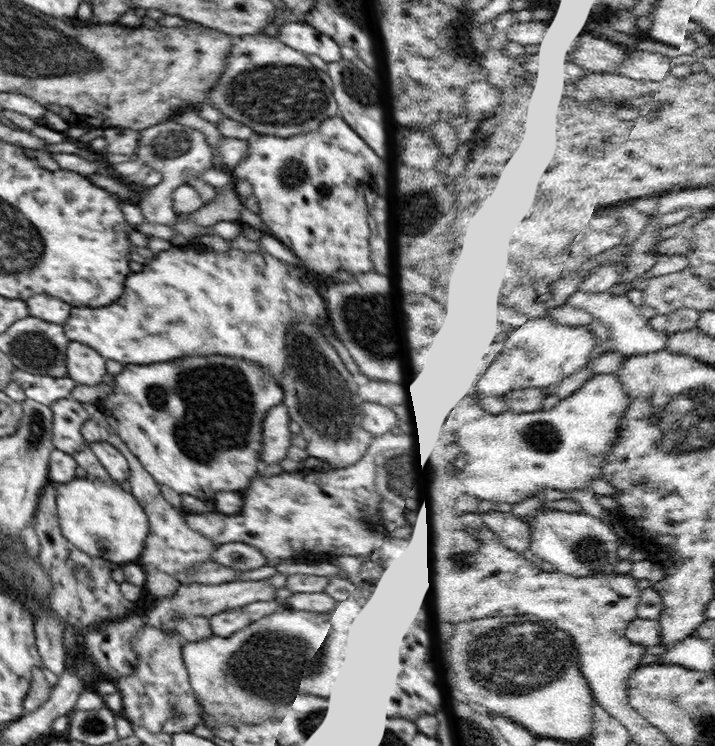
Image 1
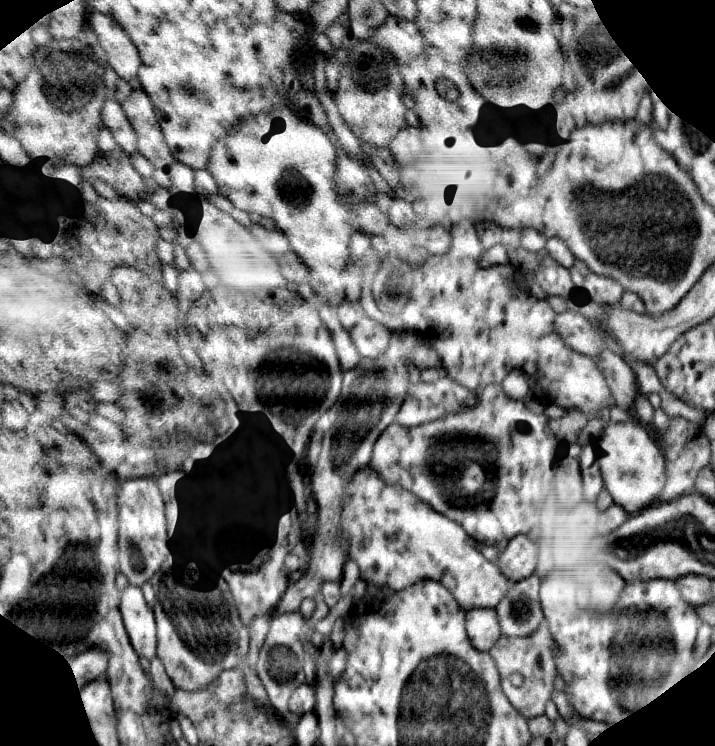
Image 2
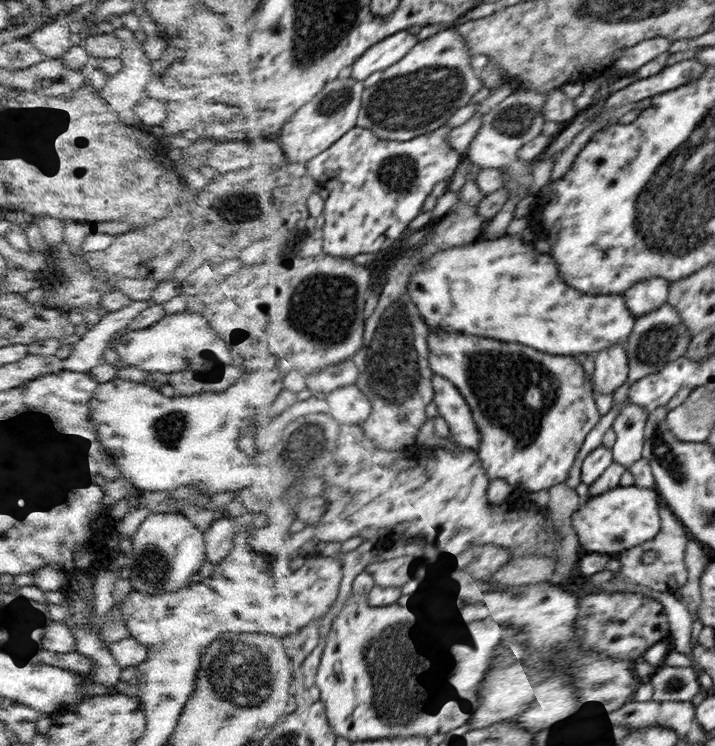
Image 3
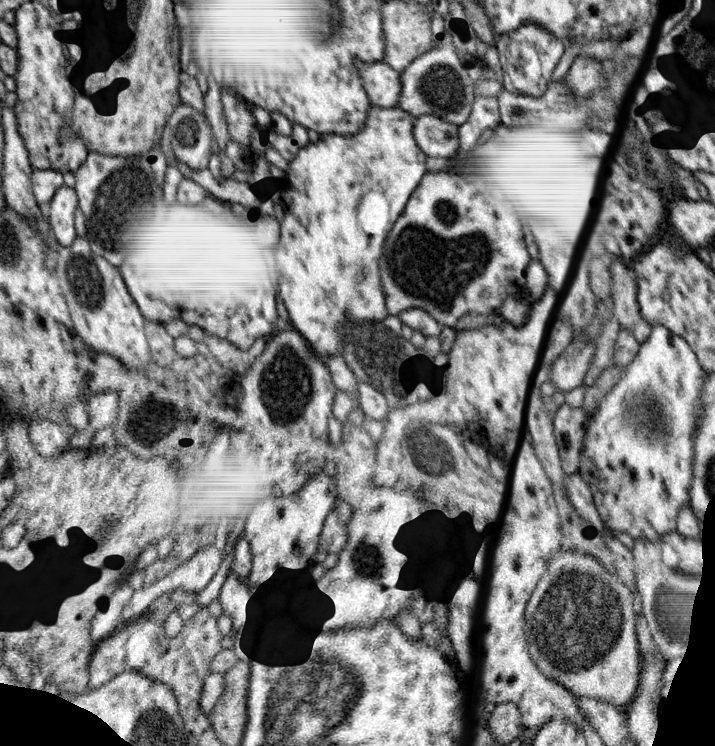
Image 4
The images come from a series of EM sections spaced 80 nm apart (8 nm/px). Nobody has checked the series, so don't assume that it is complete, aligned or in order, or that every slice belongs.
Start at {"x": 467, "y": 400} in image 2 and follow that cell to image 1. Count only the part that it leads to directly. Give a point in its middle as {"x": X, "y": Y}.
{"x": 277, "y": 438}

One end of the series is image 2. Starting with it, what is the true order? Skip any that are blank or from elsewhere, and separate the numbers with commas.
2, 3, 1, 4

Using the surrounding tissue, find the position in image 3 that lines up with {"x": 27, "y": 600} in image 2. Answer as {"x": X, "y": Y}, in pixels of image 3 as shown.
{"x": 297, "y": 0}

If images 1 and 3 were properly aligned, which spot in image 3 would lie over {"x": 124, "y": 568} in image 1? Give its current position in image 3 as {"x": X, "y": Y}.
{"x": 599, "y": 559}

